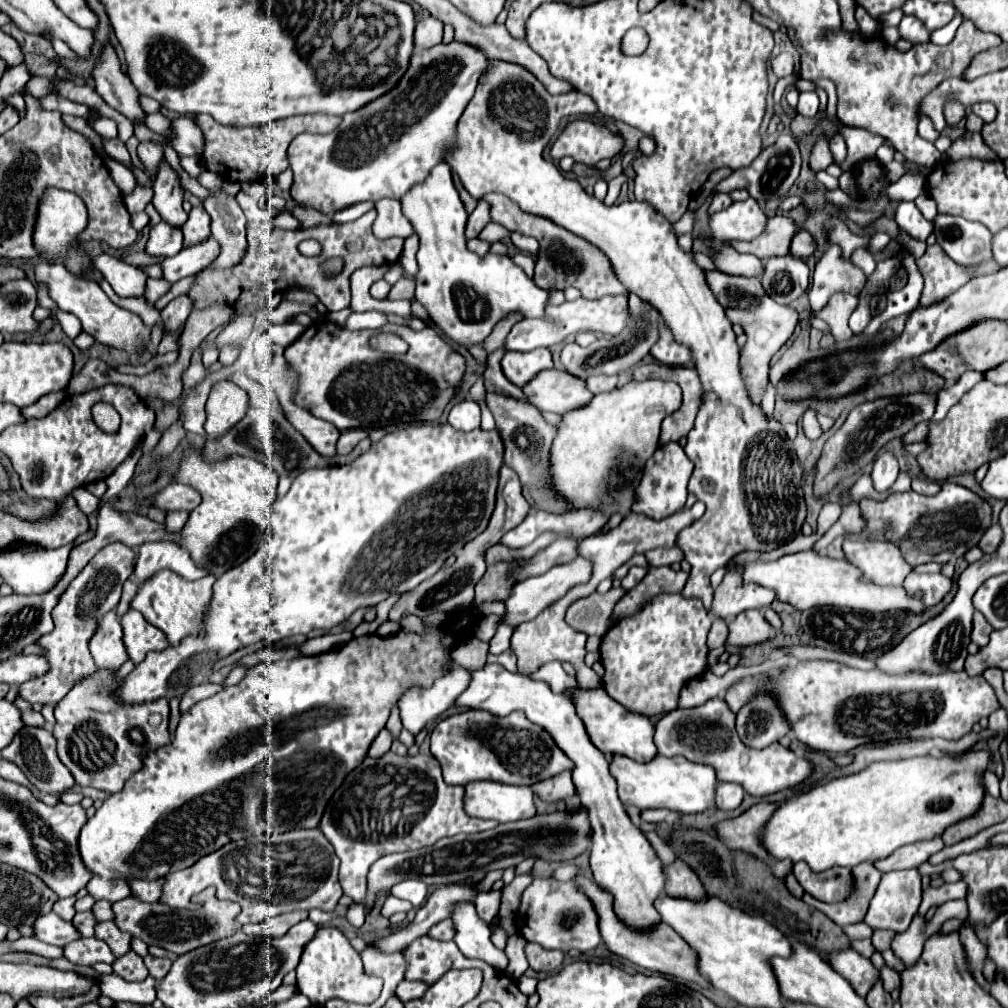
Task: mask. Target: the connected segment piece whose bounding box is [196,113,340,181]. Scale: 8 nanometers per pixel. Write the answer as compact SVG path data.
M312 113L312 115L296 115L296 117L272 121L262 127L226 127L216 123L212 115L198 115L196 123L206 137L206 145L202 153L204 167L228 181L254 181L262 175L280 175L282 171L288 169L286 149L298 133L334 131L334 127L338 127L340 123L340 117L326 113Z

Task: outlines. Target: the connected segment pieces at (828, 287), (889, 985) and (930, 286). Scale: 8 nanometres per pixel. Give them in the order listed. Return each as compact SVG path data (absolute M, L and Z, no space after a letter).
M832 245L828 253L818 261L812 275L812 289L808 293L808 319L814 319L818 311L828 303L830 295L836 291L846 291L852 295L860 295L866 285L866 275L862 269L844 261L840 257L840 247Z
M882 965L880 967L880 979L884 981L884 989L886 991L892 991L900 985L900 973L888 965Z
M938 243L928 247L926 253L916 259L916 265L924 277L924 291L918 307L930 307L944 301L974 277L972 267L954 263Z

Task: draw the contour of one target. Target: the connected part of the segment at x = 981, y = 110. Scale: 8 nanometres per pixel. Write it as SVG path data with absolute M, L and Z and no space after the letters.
M974 103L972 105L972 113L978 115L986 123L990 123L990 121L996 119L996 107L992 103Z

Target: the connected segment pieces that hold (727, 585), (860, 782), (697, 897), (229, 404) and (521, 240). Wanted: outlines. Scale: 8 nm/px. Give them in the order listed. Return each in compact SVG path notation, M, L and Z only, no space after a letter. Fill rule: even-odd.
M730 569L724 575L724 581L714 589L710 615L716 619L730 619L748 609L770 607L774 599L774 591L756 585L744 585L740 581L740 571Z
M986 751L966 753L960 759L952 759L948 755L926 755L902 761L872 763L854 775L832 779L824 785L812 787L796 799L782 803L762 827L760 845L774 859L790 859L792 863L806 861L812 871L826 871L834 865L852 869L864 859L884 859L892 855L898 847L942 835L946 827L956 823L956 819L972 815L972 811L980 807L980 799L984 797L984 783L982 775L978 775L978 769L988 769L988 763L990 755Z
M676 859L670 867L664 867L668 883L666 883L666 895L676 899L688 899L694 903L700 903L706 899L704 887L700 879L696 879L696 873L680 859Z
M230 379L216 381L212 385L208 403L206 403L206 433L210 437L220 437L232 425L236 425L248 409L248 393L240 389Z
M511 233L511 241L520 251L527 252L533 256L538 255L540 246L535 238L520 235L520 233Z

